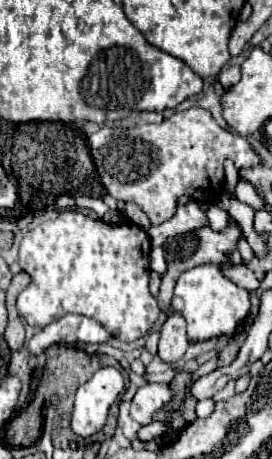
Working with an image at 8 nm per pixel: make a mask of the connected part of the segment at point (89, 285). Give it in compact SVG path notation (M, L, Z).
M64 210L56 220L42 222L34 230L26 232L20 250L18 264L32 276L32 282L18 296L18 312L34 328L44 328L66 314L84 314L100 322L114 338L122 342L134 342L150 332L160 316L156 298L148 290L150 278L150 238L146 230L132 222L106 224L104 220L92 220L76 210Z

